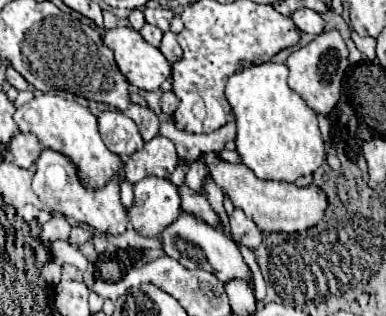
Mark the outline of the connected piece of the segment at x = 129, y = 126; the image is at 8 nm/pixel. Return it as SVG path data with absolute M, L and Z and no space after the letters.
M100 111L96 115L98 131L104 145L116 155L132 155L144 147L136 123L122 111Z

